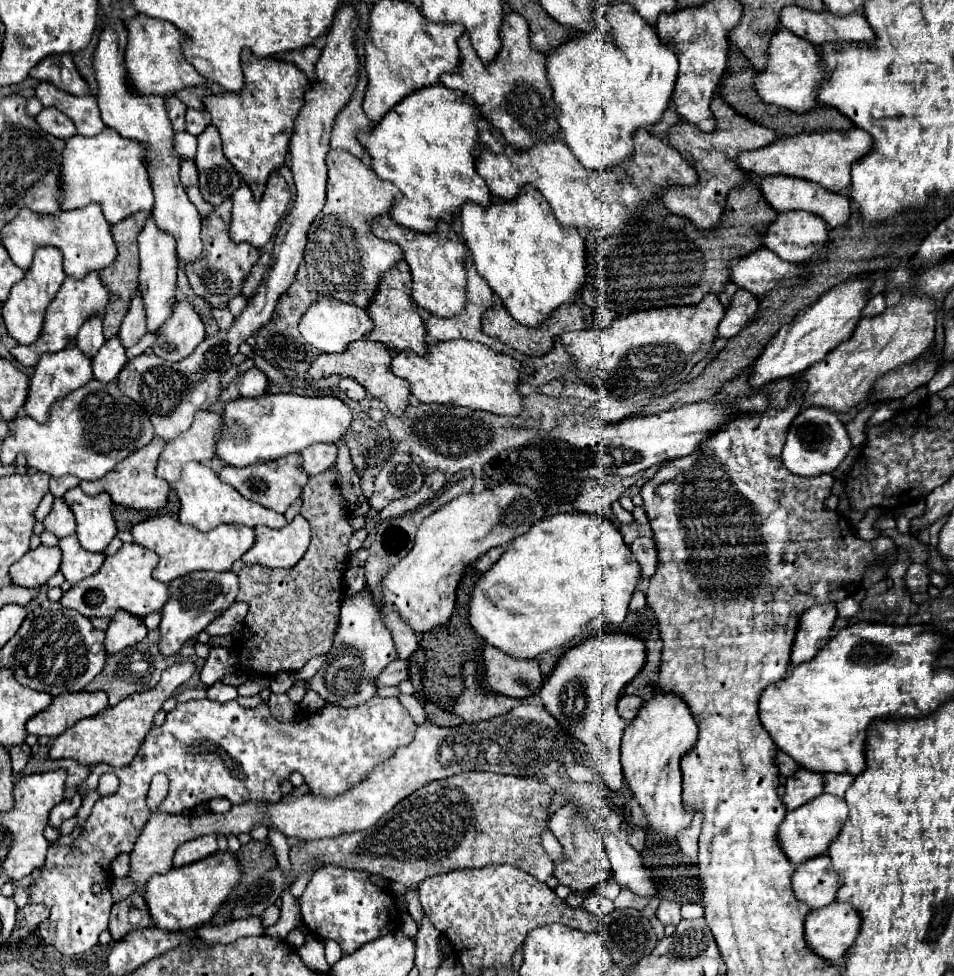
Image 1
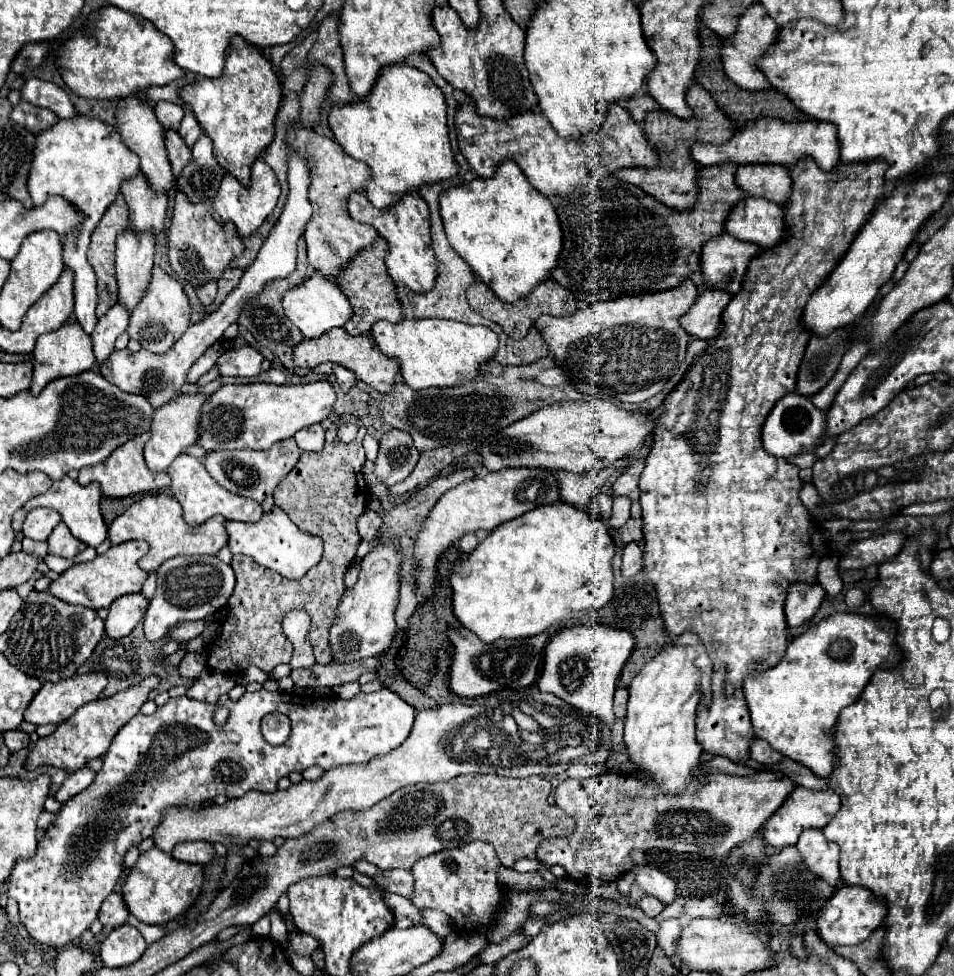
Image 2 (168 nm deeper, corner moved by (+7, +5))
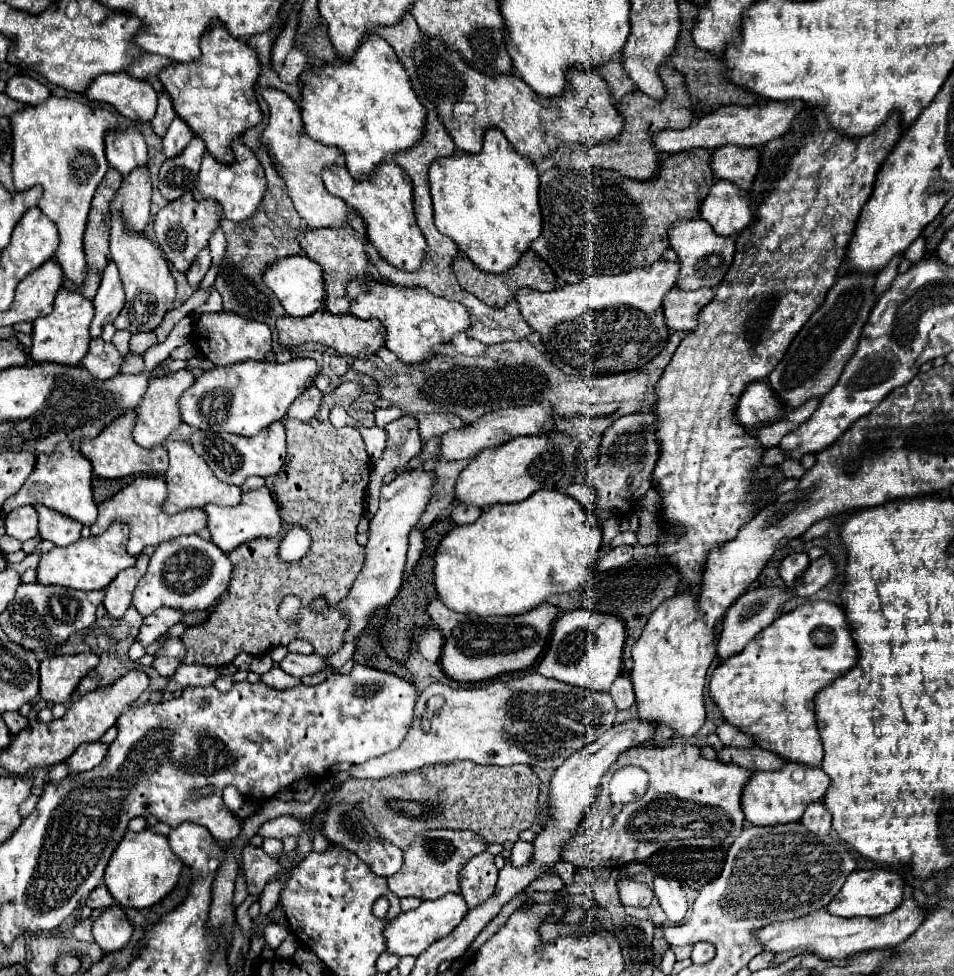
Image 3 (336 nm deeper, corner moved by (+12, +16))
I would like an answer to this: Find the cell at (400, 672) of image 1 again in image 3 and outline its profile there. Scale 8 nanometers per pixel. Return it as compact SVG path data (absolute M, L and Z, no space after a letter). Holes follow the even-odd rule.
M288 654L280 664L278 664L286 674L290 676L296 676L296 678L302 678L306 674L314 674L318 672L320 668L326 666L324 658L316 656L316 654L310 654L310 656L304 656L304 654Z

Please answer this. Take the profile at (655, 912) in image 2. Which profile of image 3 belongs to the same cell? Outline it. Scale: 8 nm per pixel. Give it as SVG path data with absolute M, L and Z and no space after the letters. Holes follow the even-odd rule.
M632 878L616 880L616 886L618 886L618 892L620 892L620 902L624 906L648 908L650 902L652 902L652 898L654 898L654 892L646 884L636 882Z

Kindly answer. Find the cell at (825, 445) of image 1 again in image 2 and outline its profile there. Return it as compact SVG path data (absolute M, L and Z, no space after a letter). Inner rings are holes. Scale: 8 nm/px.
M793 393L793 395L785 395L785 399L781 399L781 403L777 403L777 407L773 407L773 411L769 413L769 419L765 421L763 447L775 457L791 459L803 453L813 453L817 445L825 439L825 433L827 433L825 411L817 409L809 397Z

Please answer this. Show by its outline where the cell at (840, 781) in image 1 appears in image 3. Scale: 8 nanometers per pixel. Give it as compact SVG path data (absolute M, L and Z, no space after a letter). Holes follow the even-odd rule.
M758 746L754 748L722 748L716 756L722 764L736 764L746 770L778 770L780 766L786 764L780 756L774 752L762 750Z

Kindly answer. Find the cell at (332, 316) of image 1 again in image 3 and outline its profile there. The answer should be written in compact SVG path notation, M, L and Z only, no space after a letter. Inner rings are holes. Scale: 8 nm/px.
M304 254L286 256L286 258L276 260L264 270L262 276L264 276L264 284L276 294L276 298L280 300L280 304L290 316L302 318L302 316L308 316L324 308L324 284L320 276L320 266L312 264L312 260L308 260Z

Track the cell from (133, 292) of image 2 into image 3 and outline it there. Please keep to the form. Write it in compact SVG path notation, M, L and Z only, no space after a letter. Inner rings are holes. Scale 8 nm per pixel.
M148 166L134 168L132 174L126 174L110 210L120 210L126 218L128 228L144 232L150 216L150 196L152 196L152 180Z

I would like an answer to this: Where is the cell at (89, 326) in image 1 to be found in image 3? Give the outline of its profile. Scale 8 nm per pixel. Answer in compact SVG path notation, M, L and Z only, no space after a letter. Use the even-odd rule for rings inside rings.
M50 96L46 102L26 106L10 114L12 126L12 176L18 192L30 186L42 186L44 194L38 208L56 222L60 246L56 250L58 262L74 284L82 286L86 276L86 258L82 236L90 212L90 200L108 170L104 154L106 130L114 128L116 116L106 108L92 108L84 102Z

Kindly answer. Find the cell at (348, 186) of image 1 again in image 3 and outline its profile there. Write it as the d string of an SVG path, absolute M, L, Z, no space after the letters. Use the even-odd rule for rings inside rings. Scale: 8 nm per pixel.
M264 88L262 96L264 96L264 100L270 108L268 126L262 132L262 146L268 152L268 156L272 158L272 164L276 168L276 172L282 176L282 180L288 188L288 196L294 202L296 212L302 216L302 220L310 228L342 226L346 222L348 214L352 212L352 208L348 208L344 200L326 192L322 180L320 180L322 168L332 166L336 162L344 164L344 158L340 156L340 150L330 148L326 144L320 144L304 132L302 120L300 120L300 108L296 106L296 102L290 100L290 96L286 92L276 90L276 88Z

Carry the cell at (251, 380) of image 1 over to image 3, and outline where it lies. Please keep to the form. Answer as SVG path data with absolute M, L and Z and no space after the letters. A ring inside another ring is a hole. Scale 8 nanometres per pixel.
M204 312L198 322L192 326L196 330L196 346L198 350L216 366L226 366L244 360L266 360L266 354L272 350L270 328L264 322L242 318L234 312Z

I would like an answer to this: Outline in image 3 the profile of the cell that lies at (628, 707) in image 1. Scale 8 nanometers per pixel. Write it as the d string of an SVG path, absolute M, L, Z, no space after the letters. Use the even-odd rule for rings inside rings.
M618 676L616 682L610 688L610 694L612 694L614 704L616 704L618 710L628 710L628 708L632 708L636 704L632 680L628 676Z

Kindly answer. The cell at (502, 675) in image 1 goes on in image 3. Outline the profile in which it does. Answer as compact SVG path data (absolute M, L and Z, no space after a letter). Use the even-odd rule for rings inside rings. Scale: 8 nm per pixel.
M432 600L428 604L428 614L434 626L444 636L442 648L442 670L458 680L458 682L482 682L490 680L498 674L516 672L530 668L540 652L546 646L548 636L552 634L552 626L560 614L560 610L552 604L540 604L524 614L516 616L472 616L460 614L444 606L440 600Z

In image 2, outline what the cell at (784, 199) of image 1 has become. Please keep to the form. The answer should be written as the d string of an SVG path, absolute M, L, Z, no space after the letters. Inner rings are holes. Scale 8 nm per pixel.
M745 165L737 169L737 183L741 183L741 187L745 187L745 193L753 195L753 197L763 197L769 199L773 203L787 203L787 199L793 193L793 179L789 175L787 167L781 165Z

